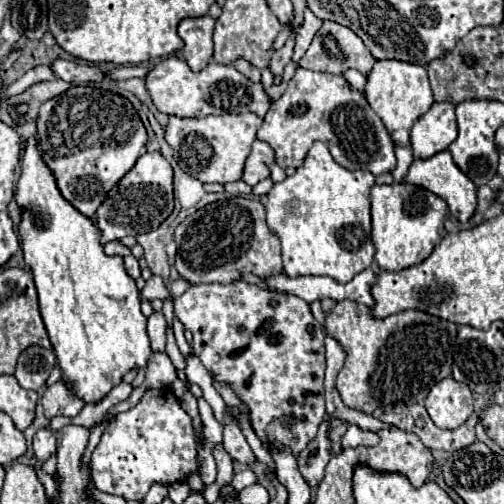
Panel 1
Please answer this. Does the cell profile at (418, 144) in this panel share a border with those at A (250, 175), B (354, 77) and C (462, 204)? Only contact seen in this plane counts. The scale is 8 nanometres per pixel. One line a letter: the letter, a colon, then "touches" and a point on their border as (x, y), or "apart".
A: apart
B: apart
C: touches (430, 155)

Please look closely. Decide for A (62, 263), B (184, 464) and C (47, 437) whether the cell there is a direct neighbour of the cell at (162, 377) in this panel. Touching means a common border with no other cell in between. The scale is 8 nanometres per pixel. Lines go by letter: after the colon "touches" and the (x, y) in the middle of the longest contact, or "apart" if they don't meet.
A: touches (149, 361)
B: touches (158, 388)
C: apart

